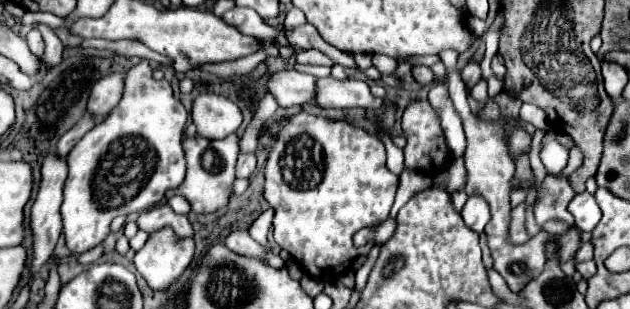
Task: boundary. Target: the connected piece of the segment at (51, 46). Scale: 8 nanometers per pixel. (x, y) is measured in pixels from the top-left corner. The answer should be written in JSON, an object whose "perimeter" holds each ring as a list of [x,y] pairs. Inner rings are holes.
{"perimeter":[[[39,25],[41,29],[41,35],[43,35],[43,41],[45,41],[45,53],[41,55],[41,63],[43,65],[59,65],[61,63],[61,55],[63,55],[63,43],[61,39],[55,35],[55,31],[47,25]]]}

